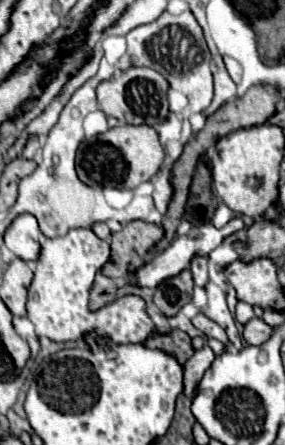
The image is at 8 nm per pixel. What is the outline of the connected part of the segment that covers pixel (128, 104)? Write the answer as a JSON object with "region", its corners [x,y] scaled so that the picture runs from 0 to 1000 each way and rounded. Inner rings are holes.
{"region":[[[477,148],[449,153],[414,175],[386,175],[386,180],[358,184],[337,198],[344,238],[372,261],[400,261],[428,279],[470,279],[470,283],[512,279],[533,288],[568,279],[596,256],[582,207],[589,207],[589,184],[582,184],[582,175],[568,175],[568,166],[554,166],[547,157],[526,157],[526,153],[477,153]]]}

